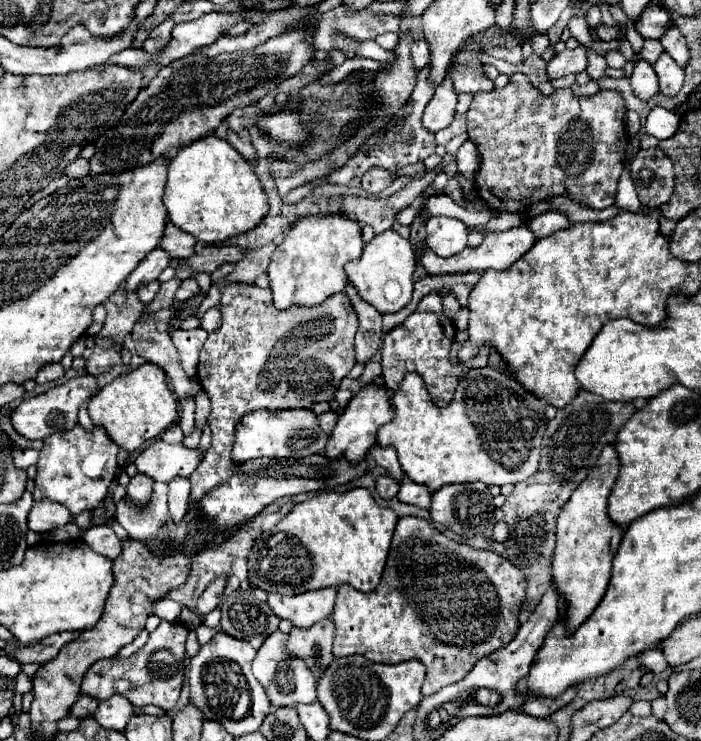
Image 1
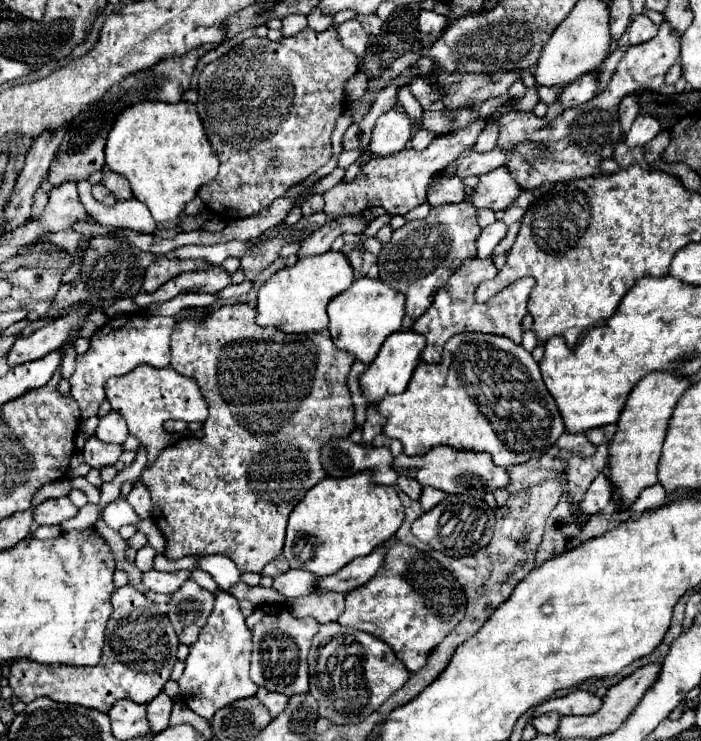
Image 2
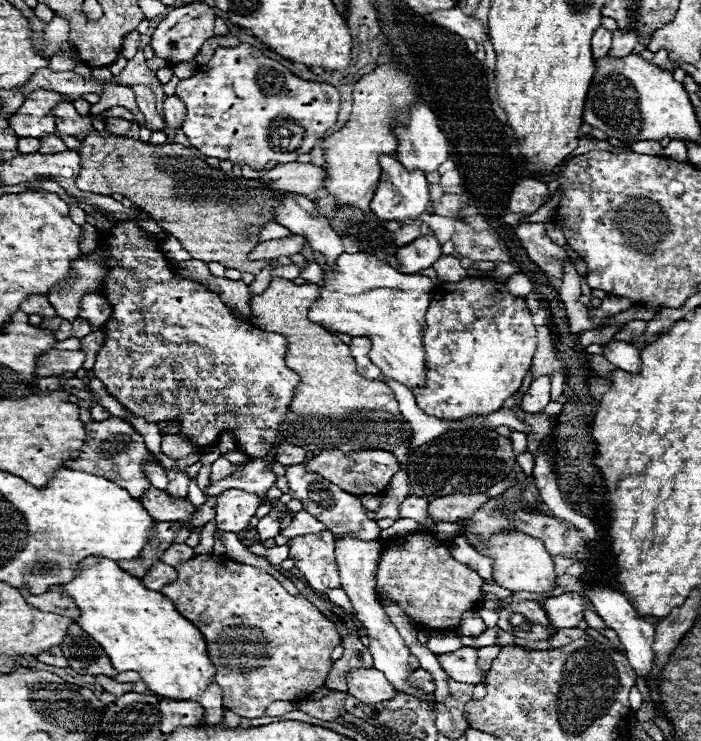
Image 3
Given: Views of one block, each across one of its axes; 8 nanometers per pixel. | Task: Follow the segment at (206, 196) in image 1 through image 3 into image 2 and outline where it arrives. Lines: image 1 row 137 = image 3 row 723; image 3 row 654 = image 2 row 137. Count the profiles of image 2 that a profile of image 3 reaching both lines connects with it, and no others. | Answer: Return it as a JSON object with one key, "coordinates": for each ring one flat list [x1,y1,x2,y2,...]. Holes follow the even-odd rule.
{"coordinates":[[138,102,118,114,106,142,106,166,128,178,134,196,148,206,156,222,166,222,178,218,200,186,216,178,220,162,194,104]]}

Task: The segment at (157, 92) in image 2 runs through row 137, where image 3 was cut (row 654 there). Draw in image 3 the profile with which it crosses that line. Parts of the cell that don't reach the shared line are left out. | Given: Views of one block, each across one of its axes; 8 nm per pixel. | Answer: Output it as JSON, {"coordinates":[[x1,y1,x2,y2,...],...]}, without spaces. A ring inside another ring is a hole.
{"coordinates":[[76,622,68,628,68,636,60,644,64,656,70,662,70,668,78,674,92,674,92,676,116,676,118,672,112,668,112,662,104,648,96,644]]}

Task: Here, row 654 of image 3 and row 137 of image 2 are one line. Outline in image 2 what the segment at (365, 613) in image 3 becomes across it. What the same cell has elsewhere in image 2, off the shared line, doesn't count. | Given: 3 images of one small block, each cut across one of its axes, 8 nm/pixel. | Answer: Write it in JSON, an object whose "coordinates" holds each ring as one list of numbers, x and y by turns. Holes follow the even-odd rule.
{"coordinates":[[396,110,386,112,375,123,368,150,378,156,396,154,406,148,410,134,412,134,412,124,409,120,402,120,402,116]]}

